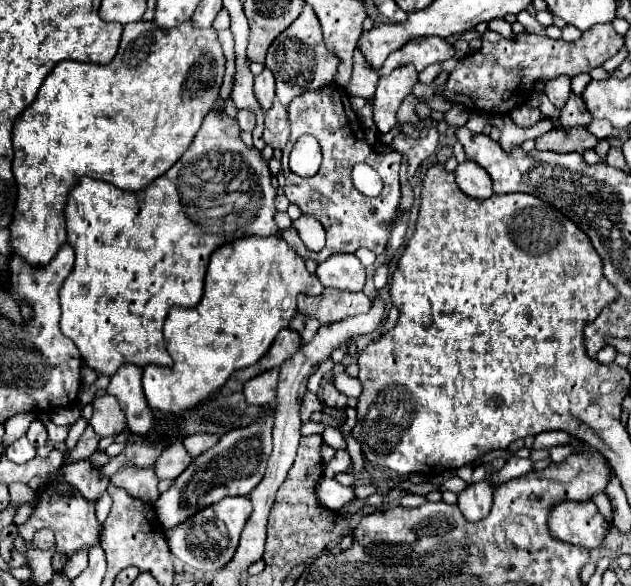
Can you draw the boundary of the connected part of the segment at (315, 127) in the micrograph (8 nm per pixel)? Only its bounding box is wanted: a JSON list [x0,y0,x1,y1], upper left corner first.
[281,85,401,263]

